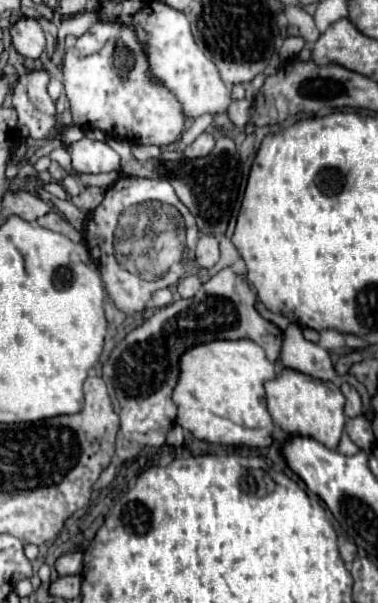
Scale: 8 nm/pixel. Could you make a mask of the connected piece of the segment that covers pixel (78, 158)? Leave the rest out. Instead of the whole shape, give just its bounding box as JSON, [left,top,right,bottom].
[71,138,121,174]

